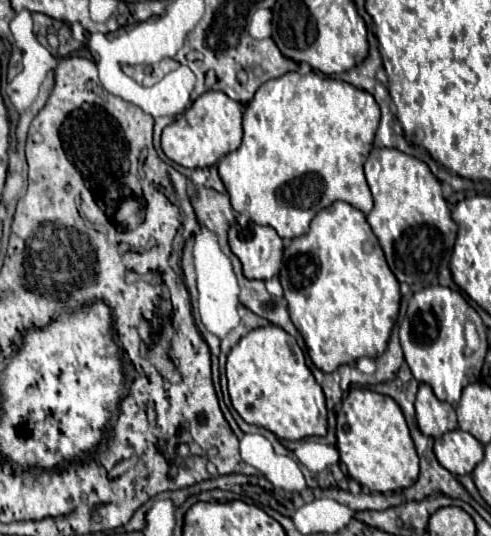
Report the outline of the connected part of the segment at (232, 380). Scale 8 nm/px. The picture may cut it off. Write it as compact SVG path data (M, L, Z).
M267 324L243 336L227 356L227 382L233 408L247 424L267 428L281 440L327 434L325 394L307 368L297 340L283 328Z

